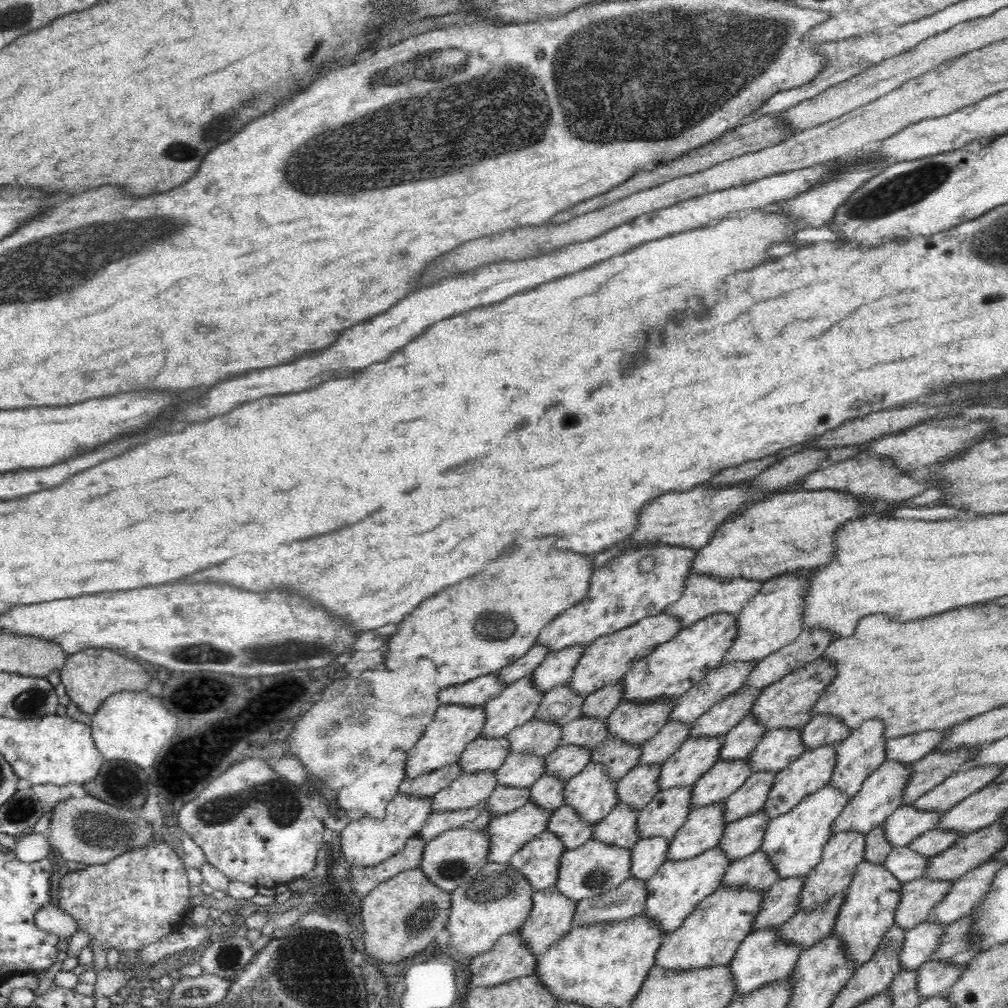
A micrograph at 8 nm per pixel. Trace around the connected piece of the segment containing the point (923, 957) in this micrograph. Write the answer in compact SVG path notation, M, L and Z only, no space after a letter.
M926 921L907 930L902 946L902 971L918 969L932 959L940 946L944 926L944 923Z

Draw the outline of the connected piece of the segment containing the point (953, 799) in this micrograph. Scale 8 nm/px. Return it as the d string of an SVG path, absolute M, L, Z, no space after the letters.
M984 766L973 769L960 770L952 776L944 778L938 786L928 790L912 802L912 807L918 810L946 811L958 801L964 800L970 794L978 792L980 788L994 783L996 774L1004 770L1004 766Z

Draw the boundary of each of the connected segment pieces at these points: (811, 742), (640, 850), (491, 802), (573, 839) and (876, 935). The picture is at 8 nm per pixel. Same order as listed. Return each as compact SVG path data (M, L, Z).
M828 713L814 715L810 722L802 727L802 743L805 744L806 750L828 743L838 744L848 738L851 731L842 719L838 719L838 716Z
M650 837L638 840L633 848L633 864L630 877L647 881L664 864L666 852L670 848L670 839Z
M497 785L485 801L490 809L490 815L494 818L524 806L528 802L528 798L530 798L530 786Z
M566 804L554 809L546 831L554 832L564 843L567 850L572 850L582 846L587 840L592 839L594 823L588 823L580 819L576 809Z
M864 860L857 864L856 875L850 882L850 886L846 888L848 896L830 932L830 935L843 938L846 953L856 966L862 966L872 959L874 952L881 946L882 938L894 925L894 914L897 912L898 904L901 904L903 883L886 869L884 862L872 863L872 861Z

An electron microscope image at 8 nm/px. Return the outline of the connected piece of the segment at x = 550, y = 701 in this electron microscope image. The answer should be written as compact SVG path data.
M566 681L544 694L538 710L534 712L534 719L558 723L562 727L580 717L582 704L584 697L574 693Z

